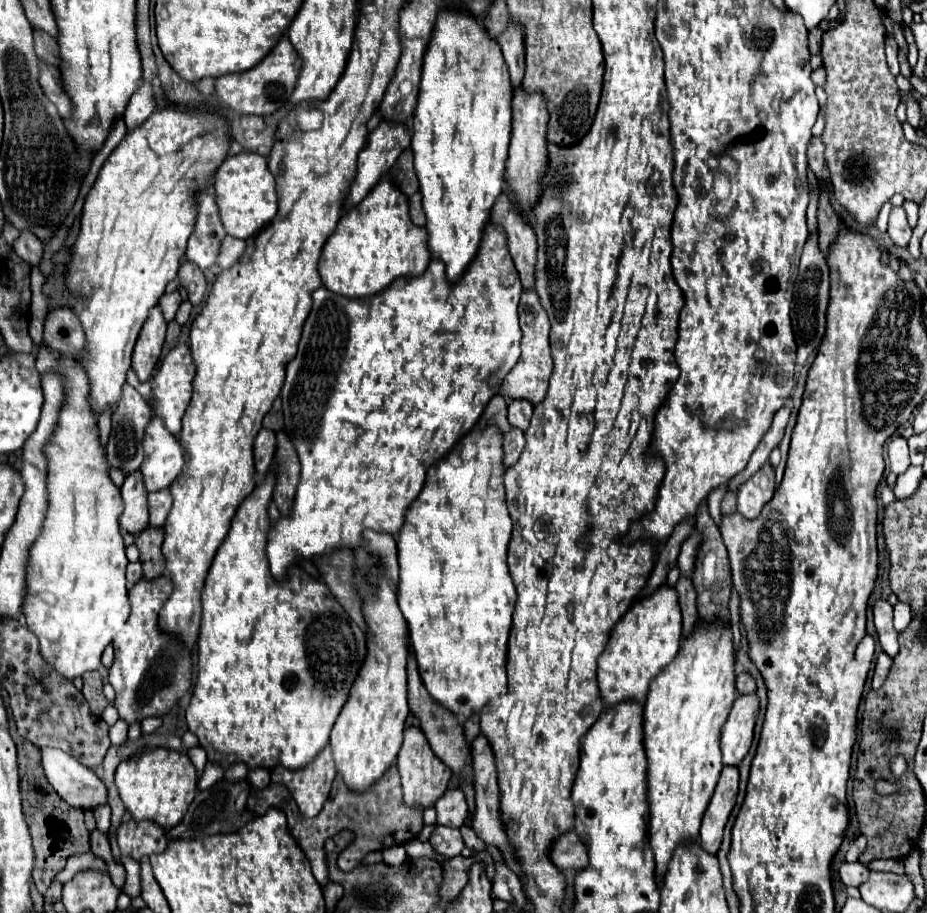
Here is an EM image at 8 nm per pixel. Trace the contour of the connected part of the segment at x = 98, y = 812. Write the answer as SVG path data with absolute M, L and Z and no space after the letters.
M103 804L103 806L97 806L95 808L95 820L97 820L97 828L107 832L109 830L109 818L111 818L111 808L109 804Z

